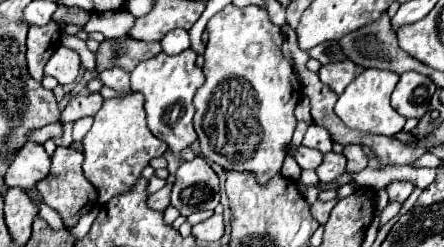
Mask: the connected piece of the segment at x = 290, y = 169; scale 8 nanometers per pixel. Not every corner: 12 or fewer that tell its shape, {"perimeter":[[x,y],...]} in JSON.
{"perimeter":[[287,154],[281,175],[297,180],[301,172],[294,154]]}

